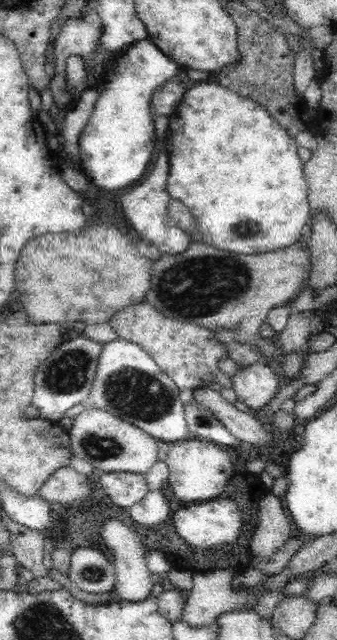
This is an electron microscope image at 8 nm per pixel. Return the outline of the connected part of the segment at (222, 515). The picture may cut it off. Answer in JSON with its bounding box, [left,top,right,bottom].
[172,500,242,550]

